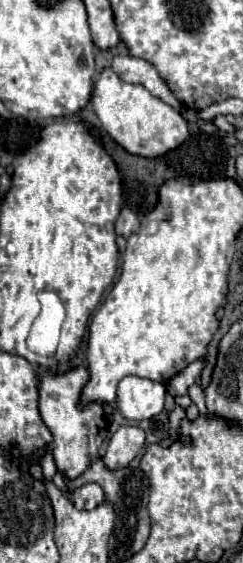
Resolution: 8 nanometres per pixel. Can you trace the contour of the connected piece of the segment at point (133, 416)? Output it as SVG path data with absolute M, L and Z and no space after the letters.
M126 376L118 384L118 410L128 420L148 420L164 410L166 386L148 378Z

